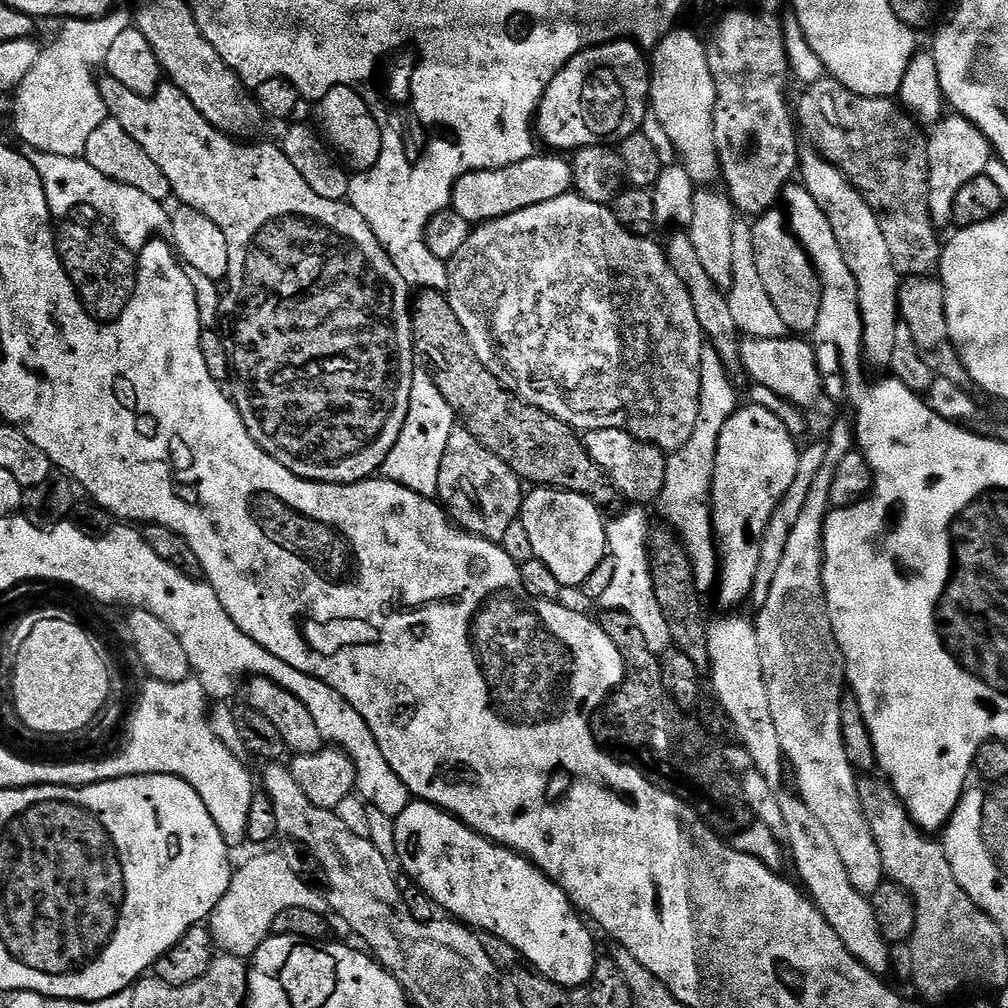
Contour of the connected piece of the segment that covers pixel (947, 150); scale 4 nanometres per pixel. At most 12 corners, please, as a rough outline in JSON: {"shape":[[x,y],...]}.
{"shape":[[959,114],[931,130],[929,208],[943,226],[956,196],[989,171],[994,149]]}

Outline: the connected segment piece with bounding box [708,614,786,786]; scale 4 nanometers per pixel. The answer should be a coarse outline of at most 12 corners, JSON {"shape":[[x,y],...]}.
{"shape":[[755,623],[708,624],[710,678],[751,767],[773,785],[786,757]]}

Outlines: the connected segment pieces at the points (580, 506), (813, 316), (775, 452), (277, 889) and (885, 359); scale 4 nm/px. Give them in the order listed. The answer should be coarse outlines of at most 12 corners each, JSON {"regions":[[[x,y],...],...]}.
{"regions":[[[538,486],[520,520],[561,587],[608,555],[595,501]],[[783,211],[753,224],[754,265],[793,333],[815,333],[824,285]],[[749,403],[712,485],[720,600],[753,595],[763,535],[800,476],[797,437]],[[264,852],[233,871],[210,917],[225,953],[251,958],[282,910],[326,896]],[[814,150],[802,183],[856,272],[863,347],[898,351],[902,273],[877,209]]]}

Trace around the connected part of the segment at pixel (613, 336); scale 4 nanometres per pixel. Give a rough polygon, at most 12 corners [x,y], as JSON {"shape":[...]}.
{"shape":[[575,191],[473,227],[446,295],[480,361],[561,420],[679,450],[706,337],[655,239]]}

